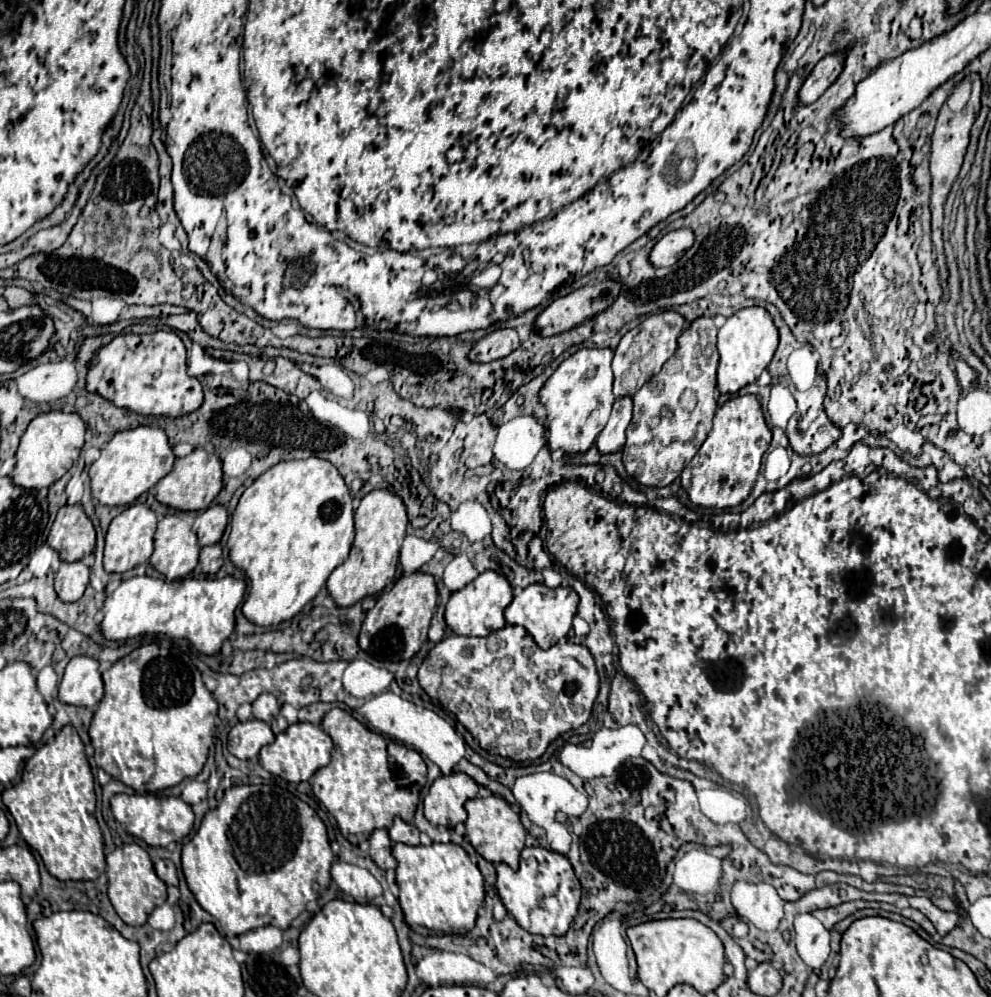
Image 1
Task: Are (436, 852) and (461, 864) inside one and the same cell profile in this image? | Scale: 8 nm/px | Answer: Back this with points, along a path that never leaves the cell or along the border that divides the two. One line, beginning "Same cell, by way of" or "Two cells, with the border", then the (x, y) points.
Same cell, by way of (451, 850)

